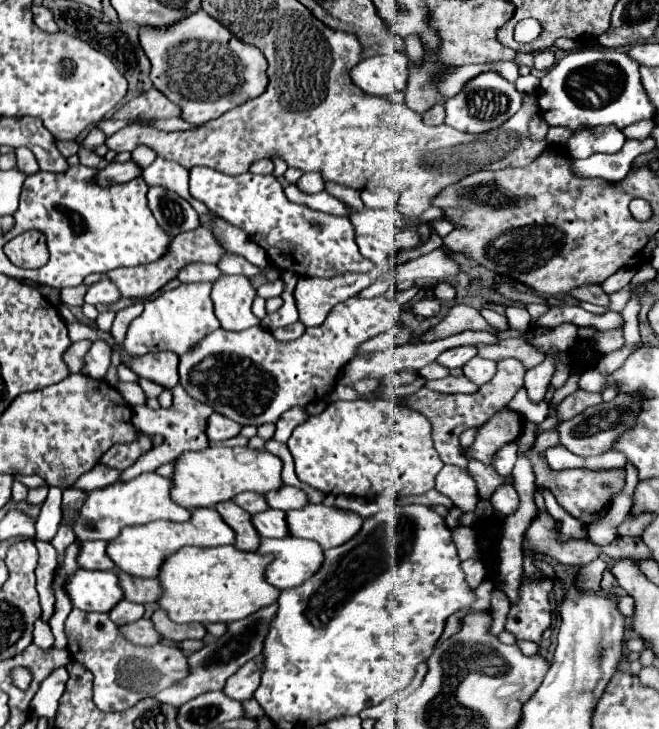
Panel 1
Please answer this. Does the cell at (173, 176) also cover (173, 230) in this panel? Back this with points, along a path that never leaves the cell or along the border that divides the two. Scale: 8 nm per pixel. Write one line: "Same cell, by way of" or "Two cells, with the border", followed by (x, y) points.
Two cells, with the border (148, 187), (161, 185), (166, 189), (175, 191), (180, 197), (186, 199), (199, 214)

